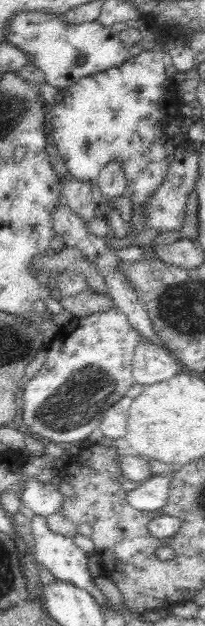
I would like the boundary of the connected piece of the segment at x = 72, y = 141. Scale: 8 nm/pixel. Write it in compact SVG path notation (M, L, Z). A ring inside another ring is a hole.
M158 47L157 51L142 51L138 57L131 57L120 67L82 78L73 86L58 90L54 102L45 104L46 111L52 116L50 128L58 155L64 160L71 177L94 182L103 165L109 161L117 161L122 166L126 176L124 194L132 201L134 225L140 230L146 228L146 224L138 207L162 183L170 163L174 161L174 149L184 141L180 124L185 115L181 110L183 103L176 95L176 82L165 73L167 58L164 47Z

